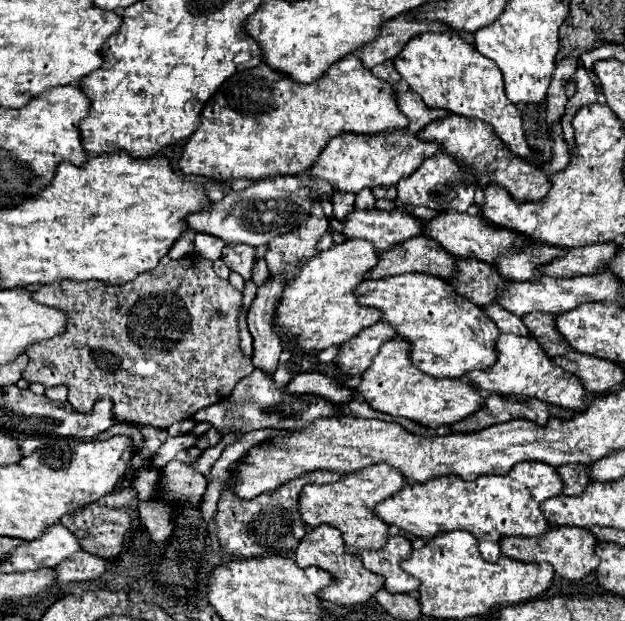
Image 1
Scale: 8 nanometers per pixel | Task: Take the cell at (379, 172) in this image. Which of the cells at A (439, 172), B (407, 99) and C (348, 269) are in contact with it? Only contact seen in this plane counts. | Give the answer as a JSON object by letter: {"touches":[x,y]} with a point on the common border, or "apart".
{"A":{"touches":[417,168]},"B":{"touches":[411,132]},"C":"apart"}

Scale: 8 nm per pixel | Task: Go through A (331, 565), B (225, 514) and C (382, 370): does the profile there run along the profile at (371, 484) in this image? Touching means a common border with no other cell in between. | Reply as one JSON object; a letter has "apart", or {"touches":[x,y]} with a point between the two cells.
{"A":{"touches":[341,535]},"B":{"touches":[299,510]},"C":"apart"}

